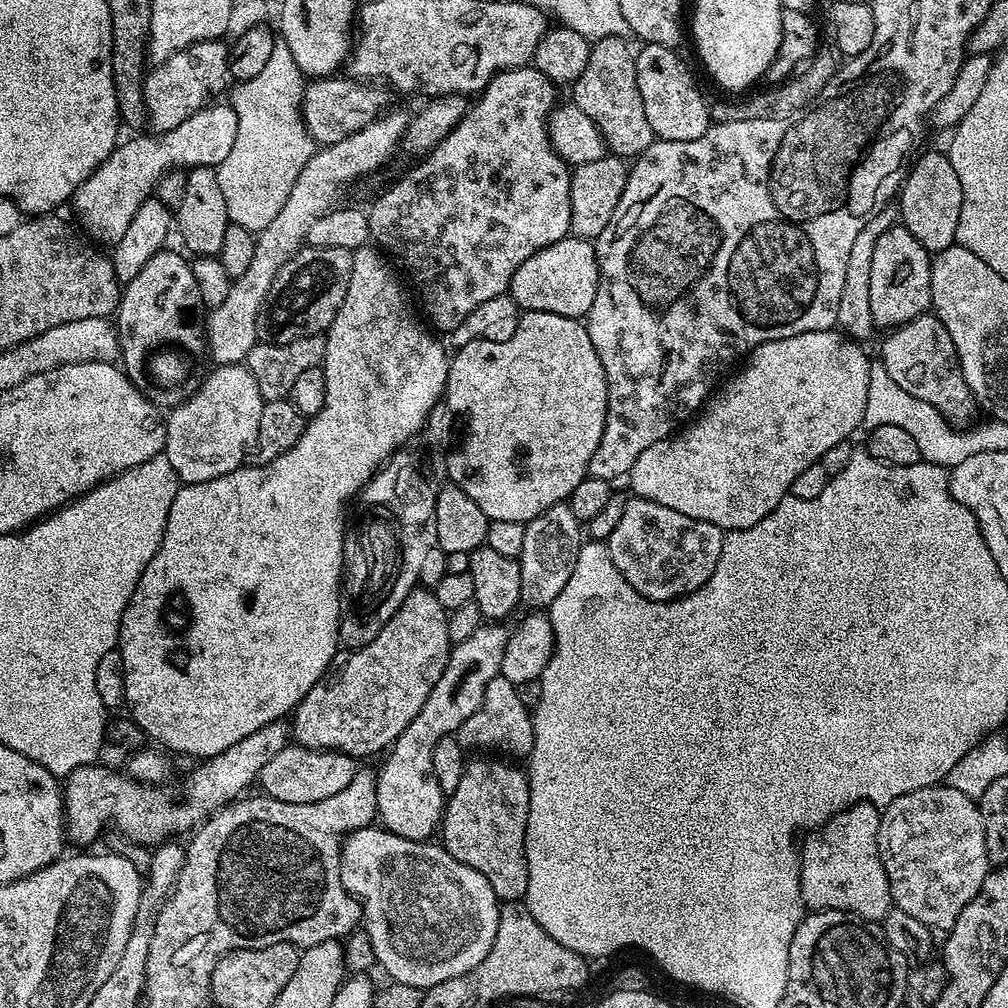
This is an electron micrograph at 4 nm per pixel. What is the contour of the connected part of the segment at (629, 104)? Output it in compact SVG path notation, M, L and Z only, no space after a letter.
M611 36L595 41L590 50L590 58L586 62L586 70L582 70L582 74L570 88L570 92L572 92L571 103L578 105L582 114L587 114L590 117L590 122L594 122L594 126L598 126L607 151L611 155L621 158L639 156L651 146L654 139L650 130L650 122L646 122L646 109L642 106L642 94L638 94L634 48L631 48L627 44L628 42L622 36Z

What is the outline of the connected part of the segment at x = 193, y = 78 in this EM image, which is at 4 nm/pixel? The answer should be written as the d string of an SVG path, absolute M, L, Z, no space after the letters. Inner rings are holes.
M223 39L203 40L192 44L189 48L174 53L162 63L155 65L144 77L144 110L146 113L146 124L153 133L169 132L174 126L182 126L192 116L203 113L204 107L211 102L212 96L216 96L224 88L224 83L229 83L230 73L228 71L229 45Z

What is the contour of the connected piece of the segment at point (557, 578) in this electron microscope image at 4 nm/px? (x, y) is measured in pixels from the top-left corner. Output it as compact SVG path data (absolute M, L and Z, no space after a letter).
M567 503L550 506L538 518L524 525L524 537L519 554L522 570L521 605L532 610L547 609L549 604L562 594L566 582L570 582L570 574L574 574L574 562L578 562L578 554L582 543L582 522L574 518Z

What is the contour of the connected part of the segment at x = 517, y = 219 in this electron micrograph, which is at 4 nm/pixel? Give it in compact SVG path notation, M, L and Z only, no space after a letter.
M534 66L511 68L498 73L488 83L487 88L469 103L468 111L464 113L458 126L454 126L454 130L450 130L450 134L446 134L446 138L442 138L442 142L438 142L438 146L434 146L432 151L416 162L416 165L393 188L386 189L373 202L372 208L367 209L371 239L389 257L397 256L404 263L409 278L416 283L416 288L420 291L420 300L424 303L425 313L423 312L423 315L425 317L428 315L444 331L444 334L451 333L452 329L460 325L462 318L466 318L466 314L478 310L478 306L482 306L482 302L490 302L490 298L505 295L514 278L514 270L518 270L518 266L522 266L522 262L526 262L526 258L530 258L530 254L558 242L562 237L571 233L570 182L572 181L572 168L552 149L548 129L545 127L548 123L548 115L552 113L558 103L556 92L558 92L557 85L548 80L546 74L542 74Z

